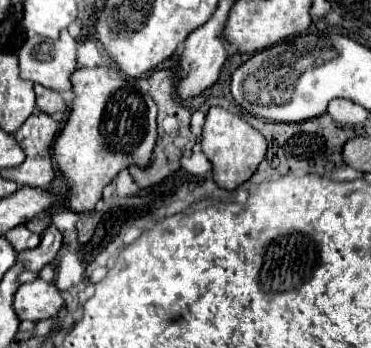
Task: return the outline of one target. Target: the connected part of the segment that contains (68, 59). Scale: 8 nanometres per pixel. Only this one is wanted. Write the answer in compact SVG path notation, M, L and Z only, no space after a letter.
M62 30L60 38L54 42L46 40L44 36L34 34L20 48L20 76L24 80L42 84L42 86L58 90L58 92L64 92L64 90L72 88L70 76L74 70L76 70L76 40L66 30Z

